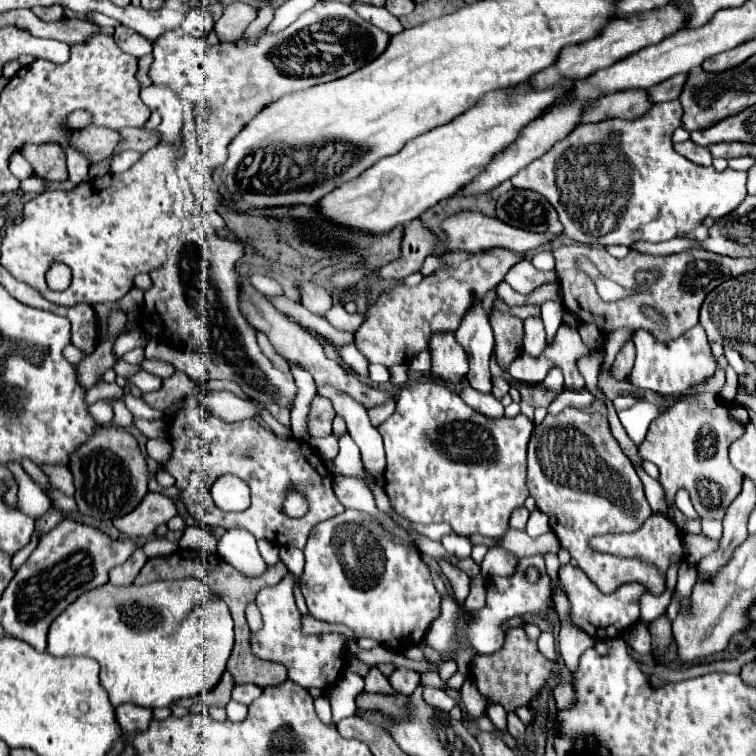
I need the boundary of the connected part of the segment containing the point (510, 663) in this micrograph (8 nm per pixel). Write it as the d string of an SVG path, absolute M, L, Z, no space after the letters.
M508 628L502 650L490 656L476 656L470 664L470 678L476 684L478 692L488 702L504 706L506 712L528 704L534 696L538 696L550 684L550 680L558 676L560 676L558 664L540 654L536 642L528 640L524 628Z

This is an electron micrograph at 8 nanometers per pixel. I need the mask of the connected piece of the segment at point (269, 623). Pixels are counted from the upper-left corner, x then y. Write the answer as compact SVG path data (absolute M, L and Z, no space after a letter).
M286 574L276 586L262 588L256 594L256 606L262 614L262 626L258 632L250 632L252 652L270 662L280 662L288 668L288 678L304 688L324 688L328 682L338 680L346 664L346 638L342 634L304 634L302 616L294 602L294 574Z

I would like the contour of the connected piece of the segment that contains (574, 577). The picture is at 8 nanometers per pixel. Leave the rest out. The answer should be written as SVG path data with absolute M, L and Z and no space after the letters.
M570 564L560 568L558 580L570 598L572 622L578 628L582 628L586 634L590 634L594 640L618 638L624 630L628 630L632 624L640 620L640 596L646 592L646 586L626 584L626 586L620 586L618 592L614 594L602 594L598 586L594 586L594 582L586 576L586 572L582 572L580 568L572 568Z

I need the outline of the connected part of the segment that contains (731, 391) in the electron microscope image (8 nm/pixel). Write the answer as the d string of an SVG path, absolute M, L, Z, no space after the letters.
M727 367L725 369L726 372L726 384L721 389L721 393L723 396L731 401L737 393L737 385L738 385L738 376L732 367Z

